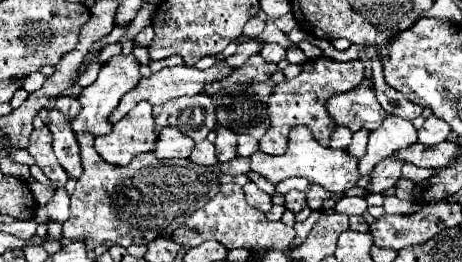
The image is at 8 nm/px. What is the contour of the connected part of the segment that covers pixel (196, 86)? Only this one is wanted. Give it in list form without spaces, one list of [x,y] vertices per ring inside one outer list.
[[[216,60],[216,64],[214,64],[212,68],[206,68],[206,70],[198,70],[198,68],[186,66],[186,64],[182,64],[182,66],[172,66],[172,68],[162,68],[160,72],[152,74],[150,78],[142,78],[128,94],[124,94],[124,98],[122,98],[120,104],[118,104],[118,108],[112,112],[110,122],[118,122],[120,118],[124,118],[140,100],[148,100],[150,104],[160,106],[160,104],[166,104],[166,102],[172,100],[172,98],[178,98],[178,96],[194,96],[194,94],[200,94],[200,92],[204,92],[204,88],[206,88],[208,84],[222,80],[222,78],[228,76],[228,72],[232,72],[232,70],[234,70],[234,68],[228,68],[226,60]]]

